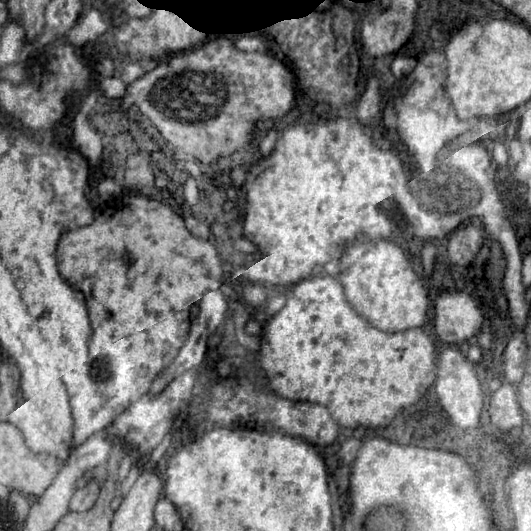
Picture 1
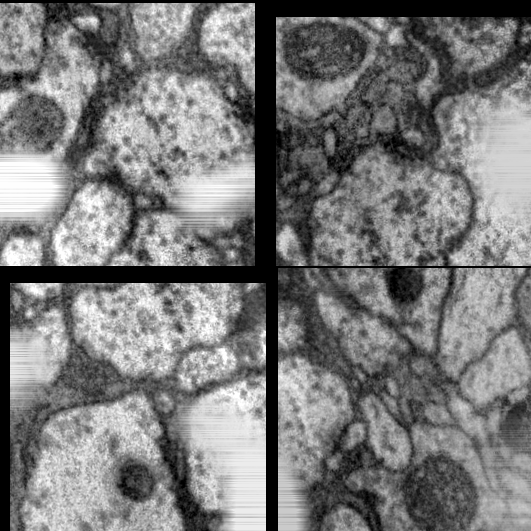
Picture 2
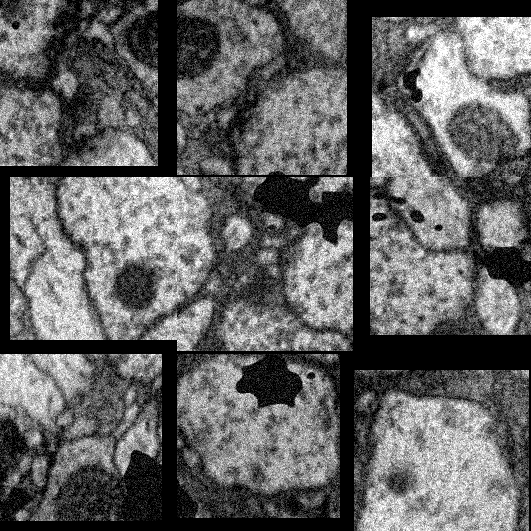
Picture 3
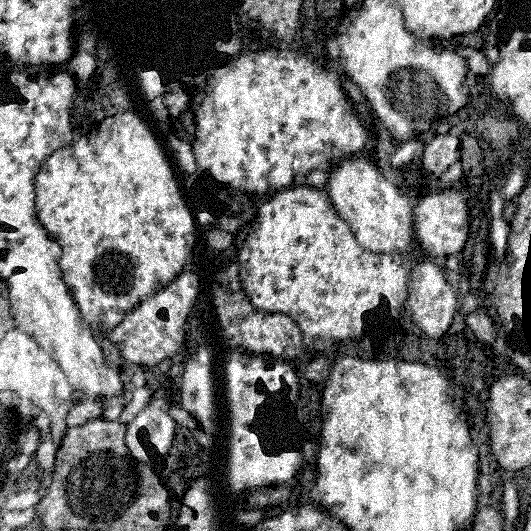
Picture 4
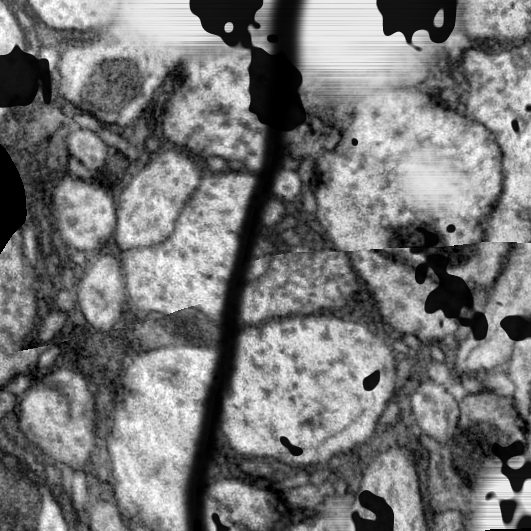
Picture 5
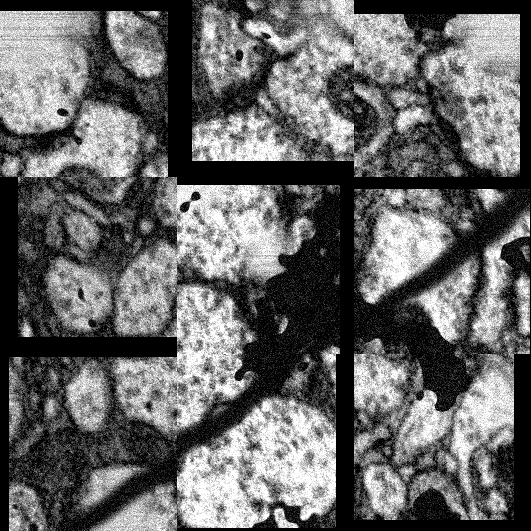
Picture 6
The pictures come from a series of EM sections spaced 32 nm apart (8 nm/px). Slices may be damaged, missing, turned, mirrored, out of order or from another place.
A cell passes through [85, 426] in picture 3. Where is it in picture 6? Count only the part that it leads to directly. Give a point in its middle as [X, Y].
[447, 463]

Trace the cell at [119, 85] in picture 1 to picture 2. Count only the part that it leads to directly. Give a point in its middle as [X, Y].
[395, 38]

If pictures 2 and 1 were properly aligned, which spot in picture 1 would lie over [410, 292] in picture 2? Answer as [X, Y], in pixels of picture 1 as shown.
[97, 378]

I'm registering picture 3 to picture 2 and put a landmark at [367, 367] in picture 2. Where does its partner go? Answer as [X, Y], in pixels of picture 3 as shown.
[153, 371]

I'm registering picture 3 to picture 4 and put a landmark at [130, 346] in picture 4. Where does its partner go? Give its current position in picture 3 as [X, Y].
[123, 363]

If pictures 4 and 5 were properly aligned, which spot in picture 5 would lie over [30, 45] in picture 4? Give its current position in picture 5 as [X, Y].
[507, 19]

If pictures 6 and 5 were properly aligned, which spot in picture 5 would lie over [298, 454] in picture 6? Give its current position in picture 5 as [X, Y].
[342, 369]

